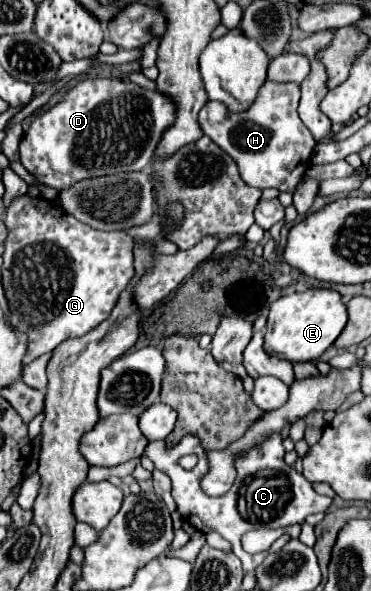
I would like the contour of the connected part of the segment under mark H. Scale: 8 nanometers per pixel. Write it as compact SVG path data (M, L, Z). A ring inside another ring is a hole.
M266 82L260 88L260 94L256 96L256 102L244 110L244 114L228 114L228 108L222 106L222 102L208 102L200 114L198 114L198 124L200 130L212 138L230 158L236 160L236 166L240 170L240 178L248 186L254 188L276 188L280 192L296 192L298 182L304 178L304 172L308 168L310 156L312 156L312 134L304 126L304 122L298 116L298 100L300 100L300 86L298 84L276 84L276 82Z

